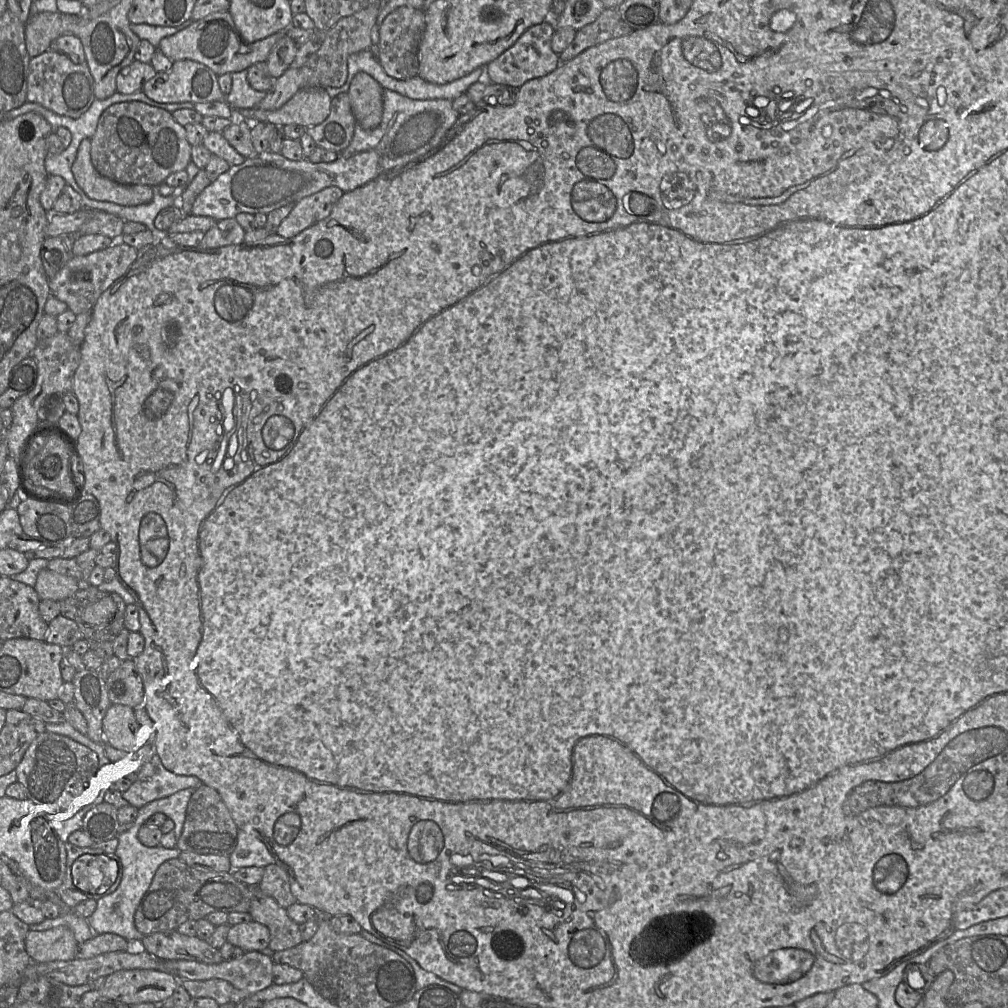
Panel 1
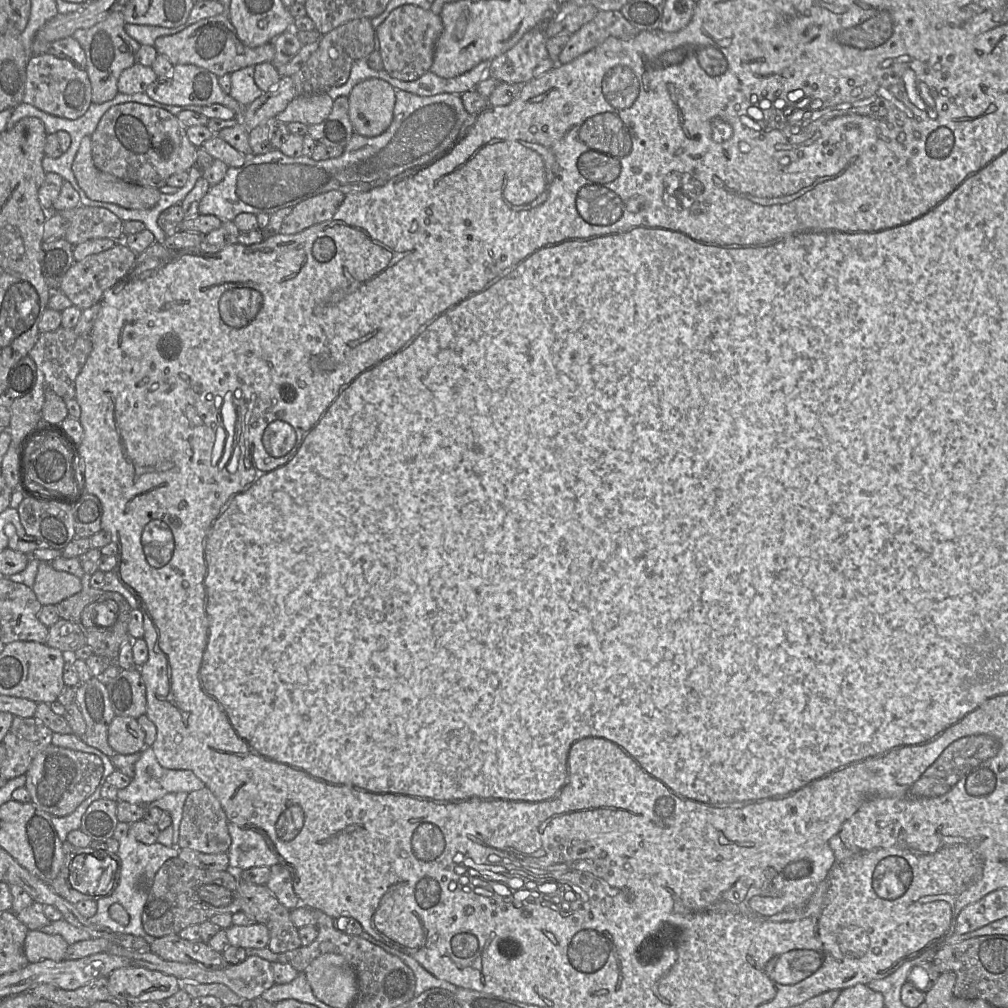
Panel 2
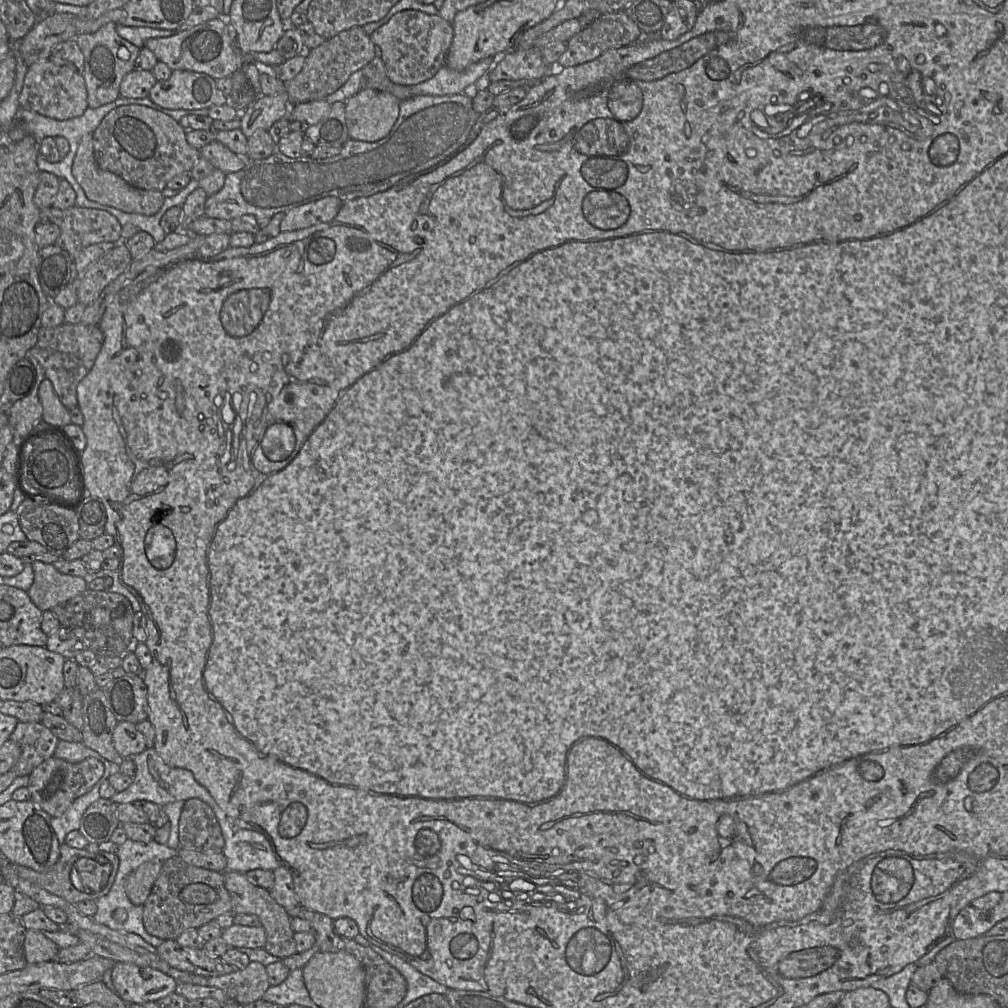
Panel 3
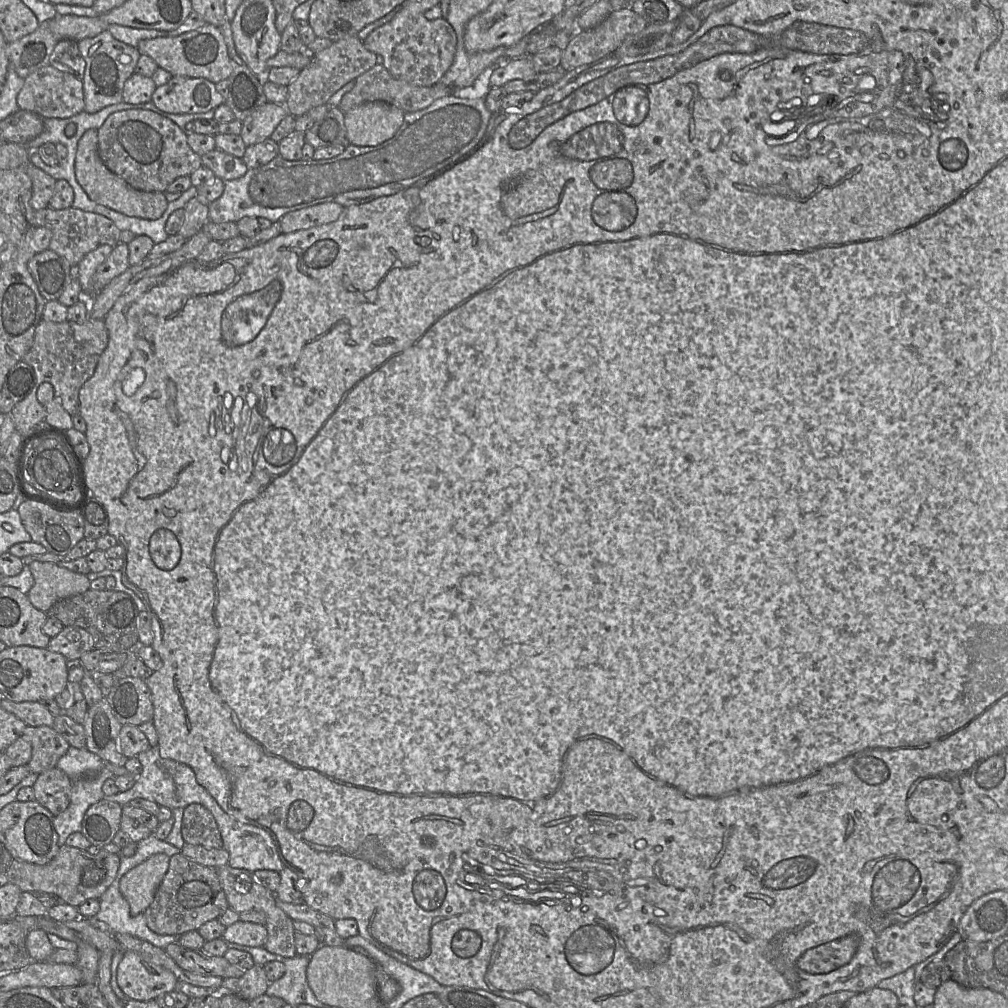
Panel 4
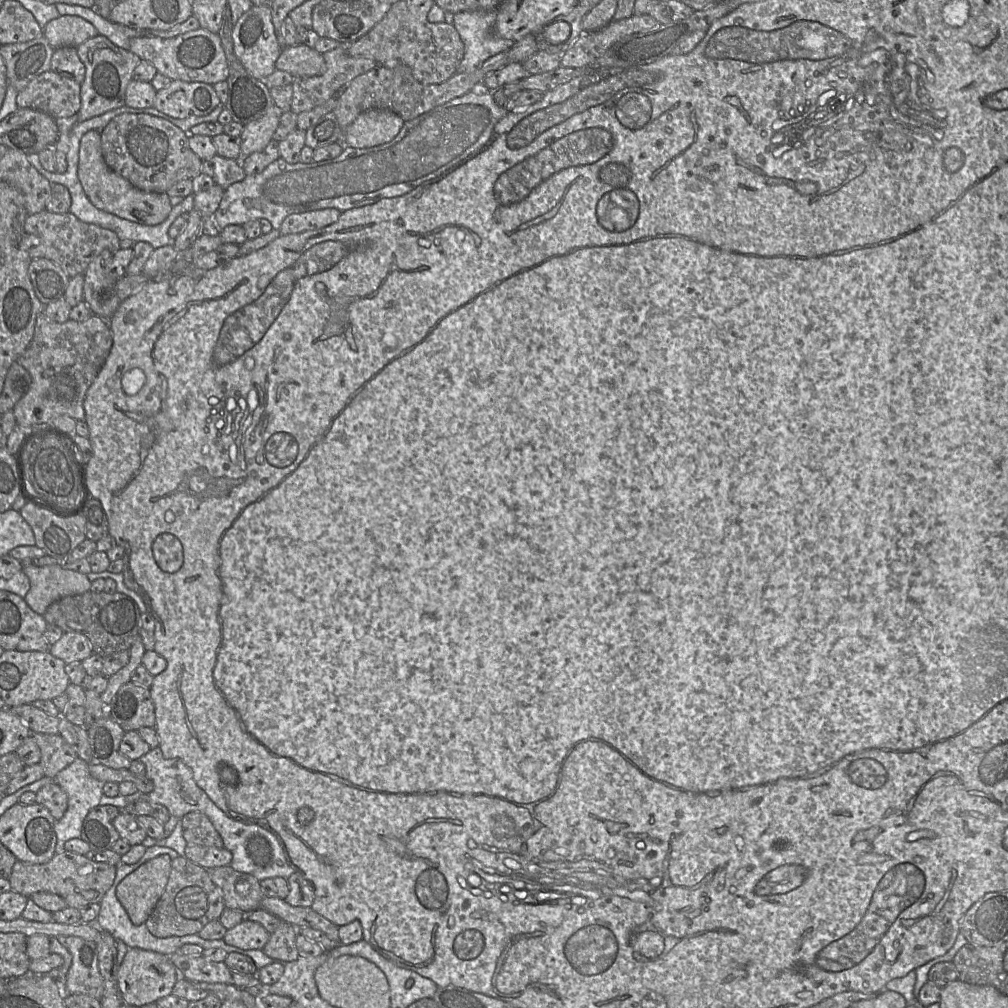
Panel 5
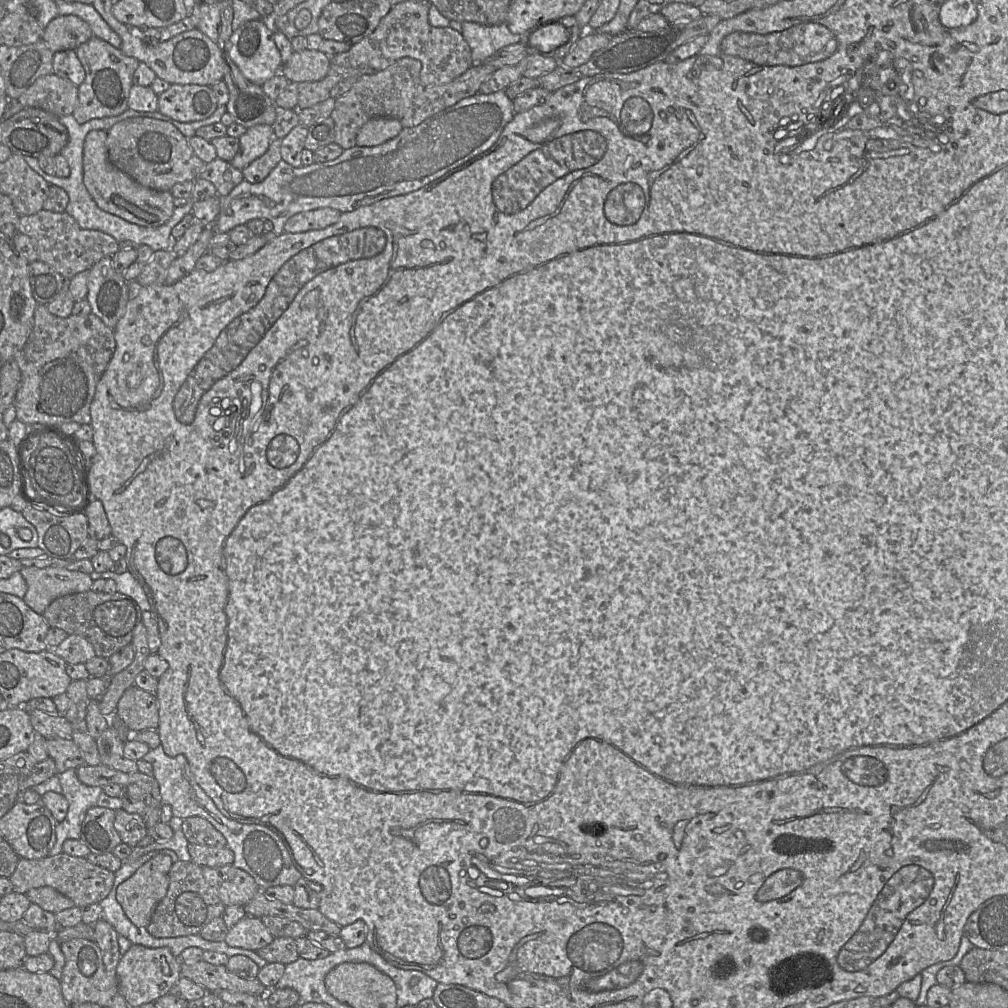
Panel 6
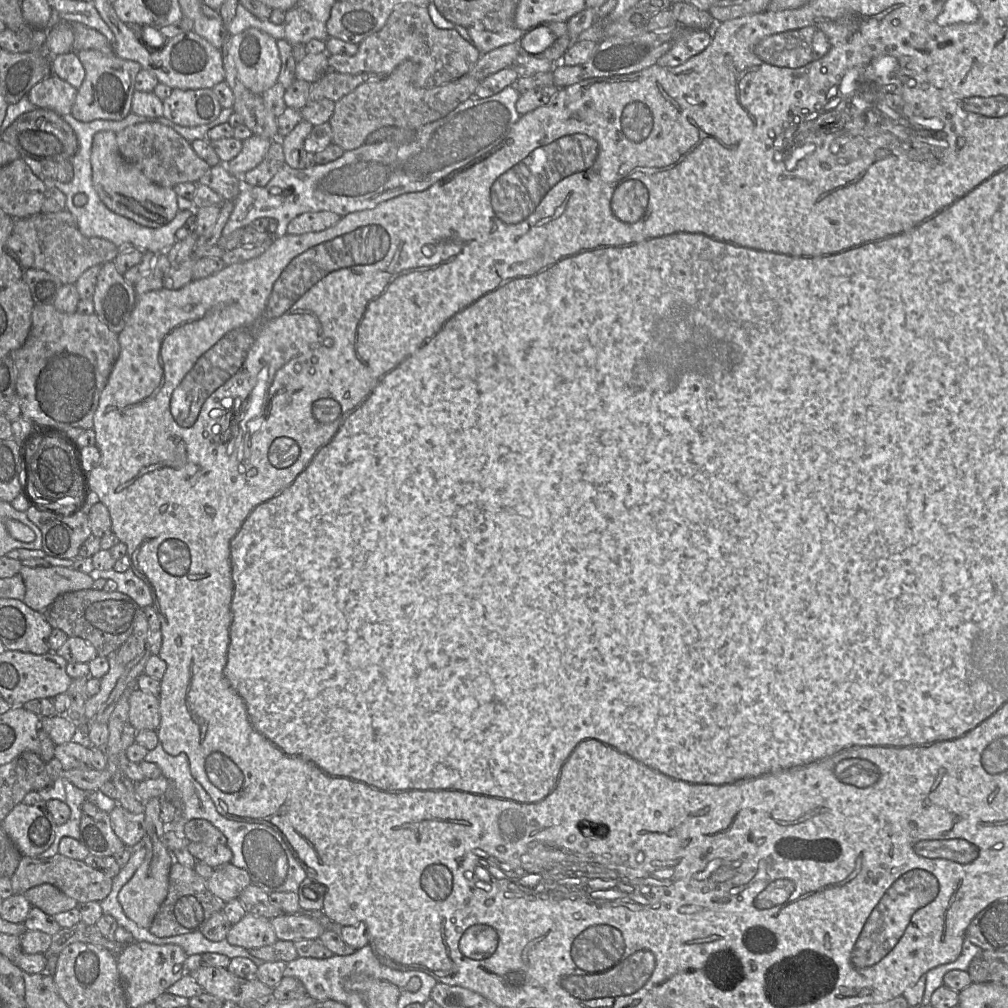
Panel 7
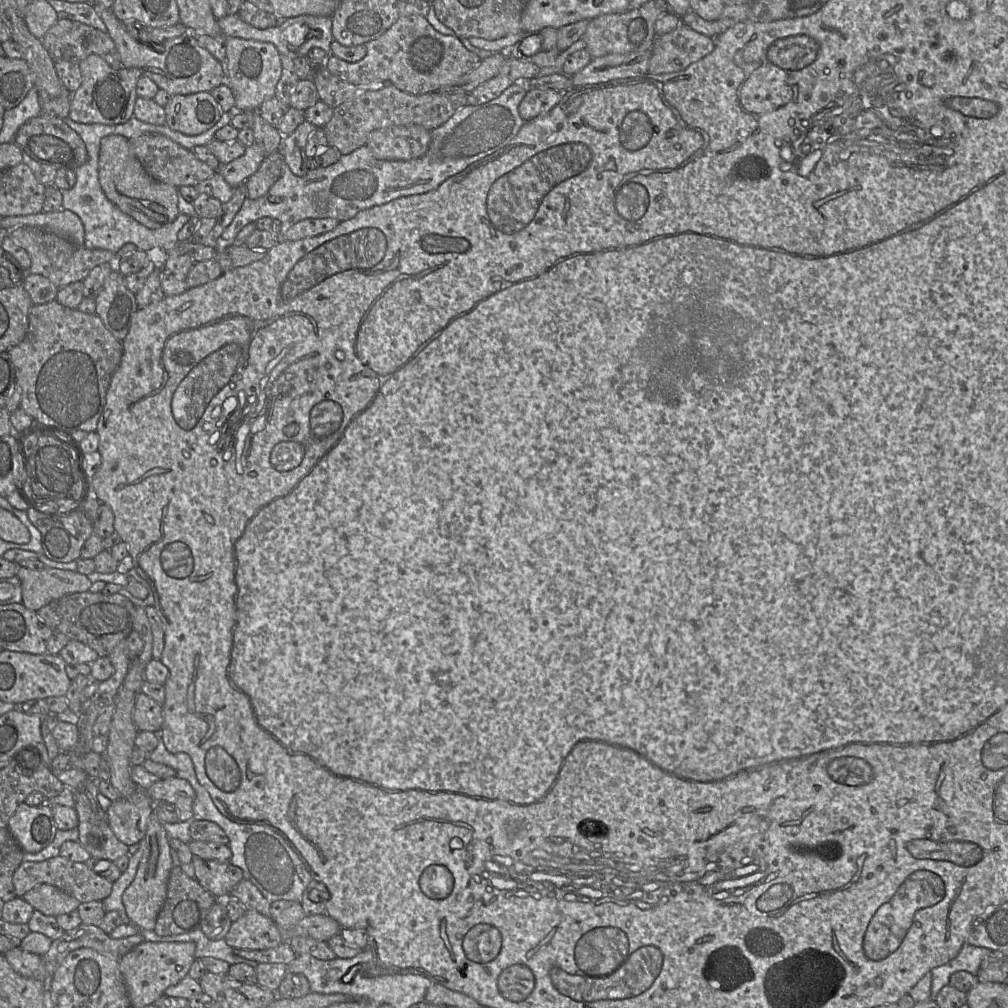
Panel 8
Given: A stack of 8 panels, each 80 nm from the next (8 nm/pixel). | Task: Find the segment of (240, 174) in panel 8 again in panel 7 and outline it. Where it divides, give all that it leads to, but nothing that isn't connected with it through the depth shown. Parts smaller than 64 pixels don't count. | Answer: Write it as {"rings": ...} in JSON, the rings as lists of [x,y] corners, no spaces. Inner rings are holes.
{"rings":[[[252,134],[242,141],[241,152],[226,164],[227,170],[236,177],[242,177],[263,161],[271,142],[268,138]]]}

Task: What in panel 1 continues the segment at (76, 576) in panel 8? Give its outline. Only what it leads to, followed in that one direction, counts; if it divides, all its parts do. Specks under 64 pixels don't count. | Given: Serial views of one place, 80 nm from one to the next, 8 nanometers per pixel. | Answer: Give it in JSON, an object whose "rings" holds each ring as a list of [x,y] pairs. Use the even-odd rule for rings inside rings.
{"rings":[[[47,567],[38,573],[34,589],[40,600],[61,602],[73,596],[84,582],[53,572]]]}

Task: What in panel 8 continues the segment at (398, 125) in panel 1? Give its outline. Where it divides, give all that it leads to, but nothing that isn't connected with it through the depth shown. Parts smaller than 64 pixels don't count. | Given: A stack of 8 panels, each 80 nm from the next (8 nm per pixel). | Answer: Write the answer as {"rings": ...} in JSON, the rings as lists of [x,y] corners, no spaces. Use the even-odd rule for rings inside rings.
{"rings":[[[515,81],[497,98],[480,105],[465,105],[455,112],[444,124],[431,131],[431,141],[426,154],[408,161],[388,161],[374,157],[364,145],[350,154],[342,155],[328,167],[318,167],[304,176],[295,175],[284,161],[284,170],[268,193],[258,199],[246,198],[230,225],[223,231],[220,244],[232,246],[237,234],[249,223],[262,217],[278,219],[281,222],[281,237],[295,223],[308,218],[334,218],[339,222],[351,219],[362,210],[385,204],[396,198],[422,194],[439,187],[448,178],[462,172],[471,164],[480,161],[509,144],[524,124],[518,106],[530,90],[529,81]]]}

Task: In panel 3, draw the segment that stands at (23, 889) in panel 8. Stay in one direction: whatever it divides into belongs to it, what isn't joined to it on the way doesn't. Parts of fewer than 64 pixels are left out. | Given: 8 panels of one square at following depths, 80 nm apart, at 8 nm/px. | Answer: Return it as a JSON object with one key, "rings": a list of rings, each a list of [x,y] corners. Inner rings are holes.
{"rings":[[[65,842],[59,847],[59,858],[56,863],[45,872],[38,872],[31,868],[13,864],[15,873],[22,879],[25,879],[32,884],[35,884],[48,892],[57,895],[71,904],[77,904],[84,900],[96,901],[101,896],[106,895],[114,881],[118,872],[119,859],[116,853],[103,851],[101,855],[97,856],[88,852],[86,848],[77,849],[68,846]],[[82,858],[91,858],[98,861],[100,864],[109,862],[112,865],[111,874],[109,876],[107,885],[103,890],[94,893],[84,893],[78,890],[71,882],[70,872],[74,863]]]}

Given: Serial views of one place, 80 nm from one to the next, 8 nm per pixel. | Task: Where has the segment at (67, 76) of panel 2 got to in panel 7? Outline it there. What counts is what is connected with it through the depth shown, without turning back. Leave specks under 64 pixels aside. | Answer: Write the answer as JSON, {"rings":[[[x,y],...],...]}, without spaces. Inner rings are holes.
{"rings":[[[51,74],[35,84],[27,93],[27,97],[37,108],[52,110],[64,116],[71,113],[76,94],[76,88]]]}

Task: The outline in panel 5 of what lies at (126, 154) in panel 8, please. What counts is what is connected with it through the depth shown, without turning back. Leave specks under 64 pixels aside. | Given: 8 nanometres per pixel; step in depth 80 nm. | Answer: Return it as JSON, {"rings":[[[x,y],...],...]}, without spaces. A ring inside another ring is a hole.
{"rings":[[[95,130],[86,132],[80,140],[78,178],[85,194],[96,208],[118,217],[153,226],[162,223],[171,212],[172,203],[166,192],[143,192],[106,165],[102,155],[100,133]]]}

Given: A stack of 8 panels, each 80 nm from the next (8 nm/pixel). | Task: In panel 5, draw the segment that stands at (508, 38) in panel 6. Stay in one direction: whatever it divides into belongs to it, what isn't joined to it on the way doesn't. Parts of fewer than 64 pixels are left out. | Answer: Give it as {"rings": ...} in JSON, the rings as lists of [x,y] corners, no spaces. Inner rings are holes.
{"rings":[[[497,9],[454,14],[453,26],[458,31],[465,49],[456,73],[472,72],[490,57],[508,51],[515,43],[496,34],[496,18]]]}

